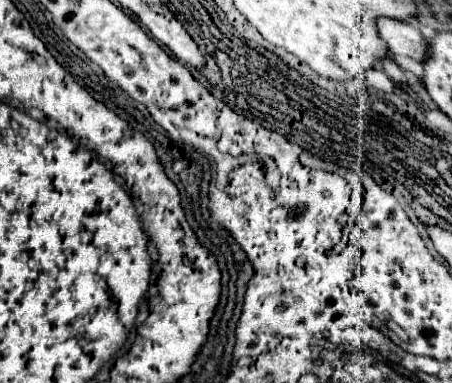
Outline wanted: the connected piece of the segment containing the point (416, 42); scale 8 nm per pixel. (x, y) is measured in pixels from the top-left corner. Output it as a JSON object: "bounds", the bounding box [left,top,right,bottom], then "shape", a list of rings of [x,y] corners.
{"bounds":[378,17,426,63],"shape":[[[382,17],[378,19],[378,31],[380,37],[388,43],[392,53],[408,55],[418,63],[426,59],[426,37],[422,35],[422,31],[414,29],[412,25]]]}

